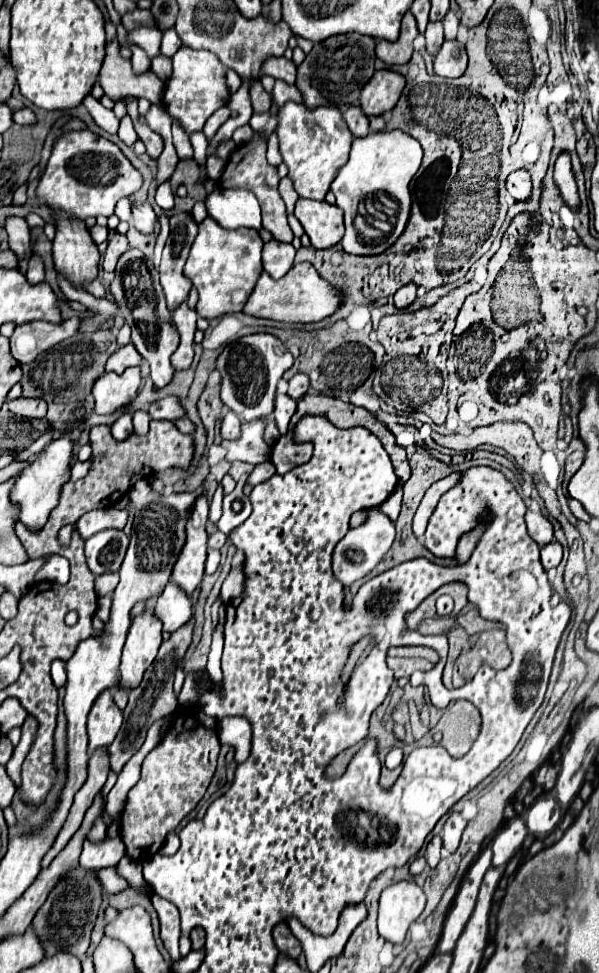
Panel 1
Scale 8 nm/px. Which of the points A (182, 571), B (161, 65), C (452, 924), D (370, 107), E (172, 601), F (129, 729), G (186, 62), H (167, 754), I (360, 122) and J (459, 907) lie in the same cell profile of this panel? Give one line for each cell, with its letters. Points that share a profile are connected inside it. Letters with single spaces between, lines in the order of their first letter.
A
B
C J
D
E
F
G
H
I

